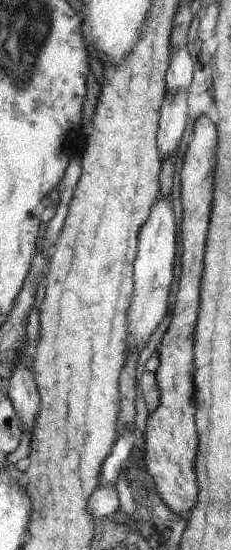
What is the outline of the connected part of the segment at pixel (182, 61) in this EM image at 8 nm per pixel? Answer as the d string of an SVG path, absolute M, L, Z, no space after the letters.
M188 49L173 52L166 73L166 93L176 96L187 93L194 74L194 63Z

